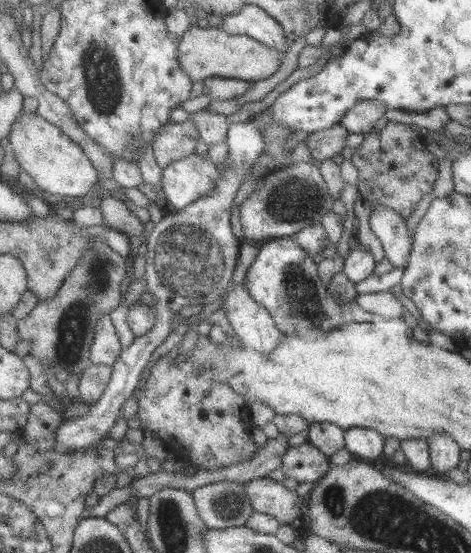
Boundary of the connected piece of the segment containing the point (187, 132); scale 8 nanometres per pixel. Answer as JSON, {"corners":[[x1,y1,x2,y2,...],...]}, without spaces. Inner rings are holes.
{"corners":[[188,114,182,122,166,122,151,141,156,163,166,167,170,162,183,159,194,152,194,144,199,133,193,122,193,114]]}

